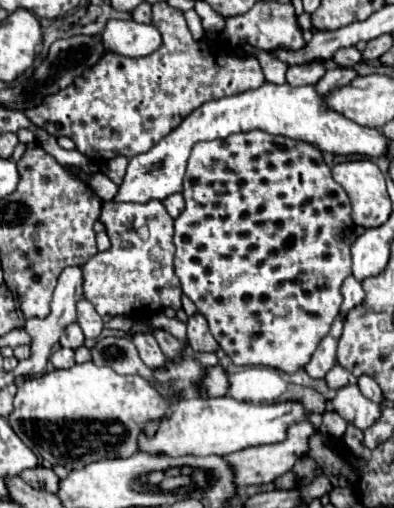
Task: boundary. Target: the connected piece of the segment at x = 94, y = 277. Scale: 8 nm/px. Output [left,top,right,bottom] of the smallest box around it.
[82,202,182,320]

